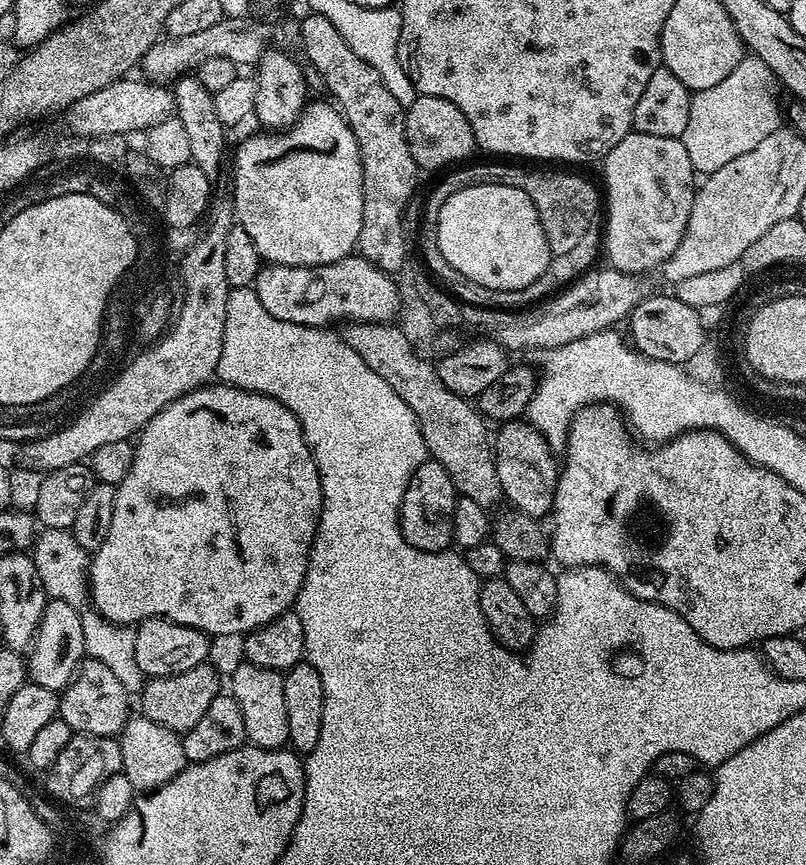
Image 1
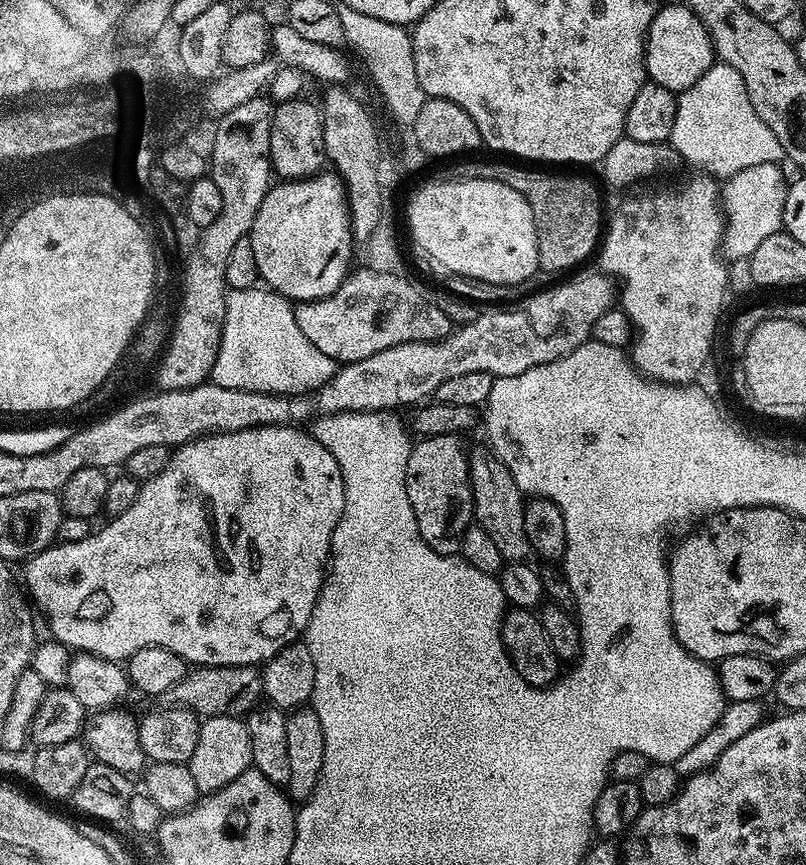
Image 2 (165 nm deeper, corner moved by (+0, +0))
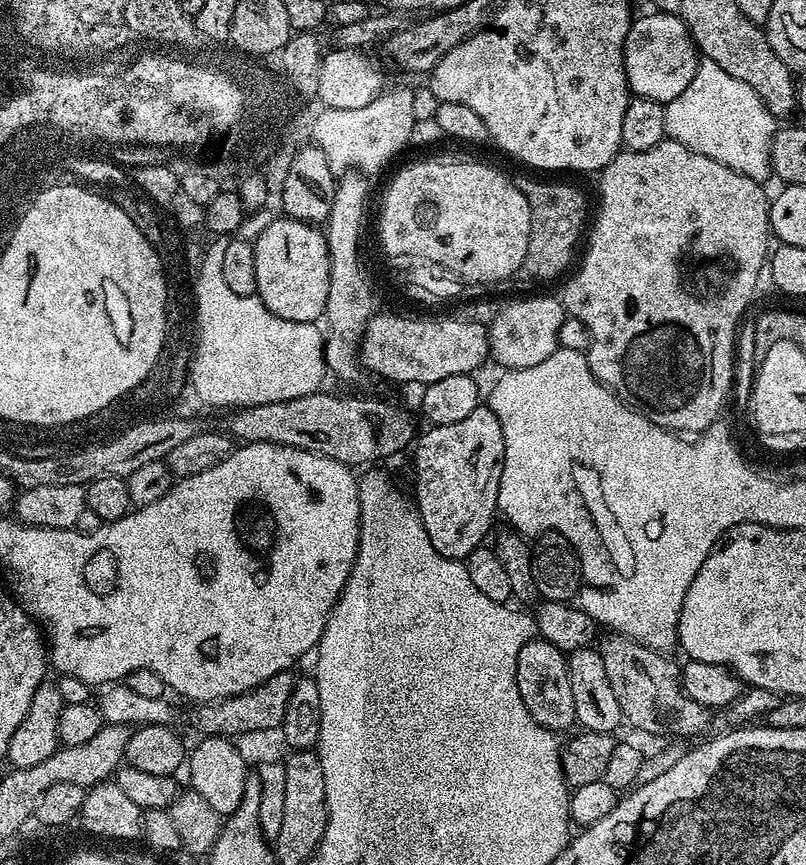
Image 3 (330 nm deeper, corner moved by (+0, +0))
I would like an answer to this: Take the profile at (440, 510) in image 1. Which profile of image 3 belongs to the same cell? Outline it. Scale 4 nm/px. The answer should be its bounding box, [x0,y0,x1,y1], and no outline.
[412,406,504,561]

